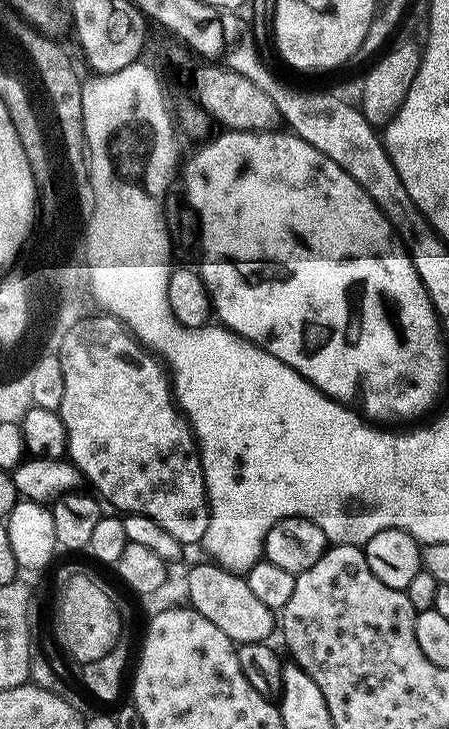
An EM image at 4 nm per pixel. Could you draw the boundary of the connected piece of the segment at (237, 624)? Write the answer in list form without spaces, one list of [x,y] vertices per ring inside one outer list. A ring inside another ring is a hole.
[[[207,563],[196,564],[189,570],[187,603],[198,614],[202,614],[202,618],[214,622],[214,626],[218,626],[218,630],[222,630],[222,634],[226,634],[233,644],[265,643],[272,628],[274,632],[278,624],[274,612],[261,599],[257,599],[243,575],[235,576],[234,571],[221,568],[219,563]]]

